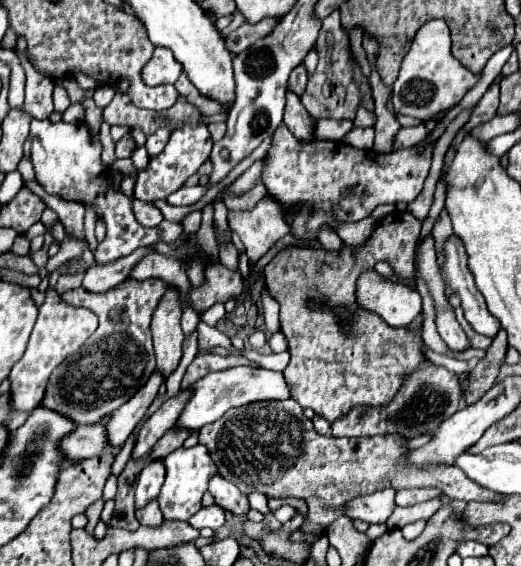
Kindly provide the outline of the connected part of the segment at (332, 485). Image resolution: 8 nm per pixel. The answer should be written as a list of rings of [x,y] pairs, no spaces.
[[[295,399],[287,401],[257,401],[249,405],[235,407],[233,411],[227,411],[221,419],[205,425],[199,429],[199,443],[203,443],[211,459],[215,461],[219,473],[239,487],[241,493],[249,495],[253,491],[263,493],[267,499],[283,499],[283,497],[299,497],[307,501],[307,517],[301,525],[301,533],[323,533],[327,525],[331,525],[335,519],[347,515],[347,503],[355,497],[369,495],[373,491],[393,487],[393,489],[407,489],[407,487],[437,487],[441,489],[449,499],[457,501],[477,501],[479,497],[487,499],[501,499],[503,495],[497,495],[493,491],[485,491],[481,485],[471,483],[471,479],[465,479],[461,471],[453,465],[429,465],[429,467],[417,467],[409,463],[411,449],[407,447],[407,437],[403,435],[375,435],[375,437],[331,437],[331,435],[319,435],[313,429],[311,419],[303,415],[303,409]]]

